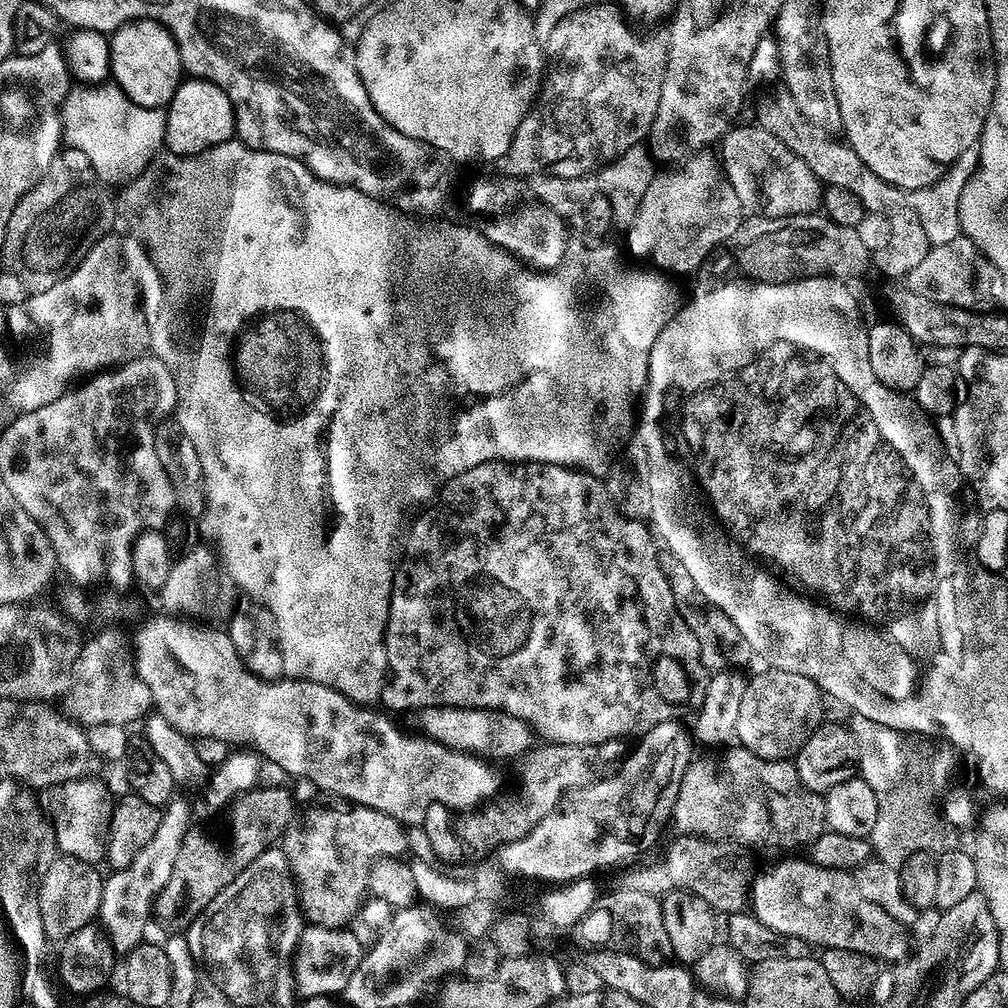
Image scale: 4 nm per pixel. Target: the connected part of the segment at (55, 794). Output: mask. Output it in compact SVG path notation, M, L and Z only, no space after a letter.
M88 779L67 780L64 784L57 784L51 789L52 816L50 815L50 823L56 831L56 847L61 853L74 856L87 864L96 866L99 865L99 860L103 861L106 856L106 841L109 825L112 822L114 800L113 797L108 797L108 788L102 781Z

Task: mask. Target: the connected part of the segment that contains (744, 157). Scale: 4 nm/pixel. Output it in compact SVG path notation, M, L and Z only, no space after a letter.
M733 126L718 141L718 160L723 167L724 177L730 182L738 198L741 213L748 215L749 212L750 215L761 216L764 220L782 220L778 222L787 221L784 220L787 216L808 216L816 211L819 213L822 208L822 185L810 166L806 166L806 162L802 162L802 158L797 156L791 157L792 164L779 164L768 149L769 141L755 127L752 128Z

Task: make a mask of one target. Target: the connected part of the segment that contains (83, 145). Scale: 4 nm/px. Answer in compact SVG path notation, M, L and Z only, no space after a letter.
M112 82L73 87L58 108L63 143L74 150L82 150L82 154L90 158L97 176L108 186L127 184L161 155L167 117L163 108L138 106Z

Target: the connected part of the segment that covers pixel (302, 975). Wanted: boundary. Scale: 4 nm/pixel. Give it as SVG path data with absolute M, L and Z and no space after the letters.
M317 924L305 926L300 932L300 940L296 943L296 953L290 963L292 966L292 982L301 997L331 996L343 993L350 982L350 974L360 965L362 947L354 933L347 927L323 928Z

